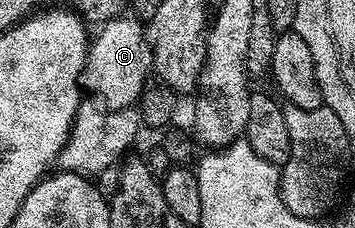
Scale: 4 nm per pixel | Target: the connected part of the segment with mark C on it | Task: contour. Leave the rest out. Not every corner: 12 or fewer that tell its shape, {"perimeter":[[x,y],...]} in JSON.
{"perimeter":[[104,22],[83,85],[108,109],[132,108],[153,65],[144,24]]}

